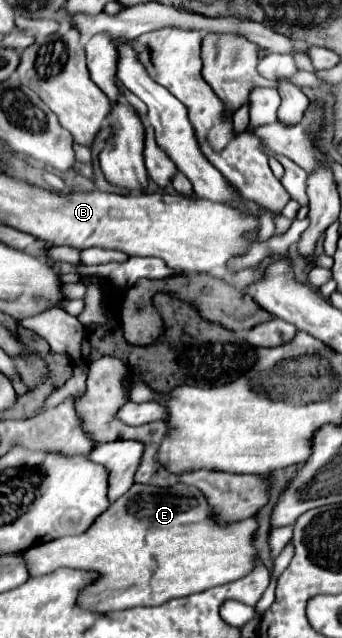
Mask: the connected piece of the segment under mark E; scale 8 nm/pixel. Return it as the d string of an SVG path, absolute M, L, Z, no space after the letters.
M176 484L166 490L156 486L132 486L128 494L118 498L106 512L102 512L86 532L78 536L64 536L52 544L44 542L34 546L26 550L24 560L30 578L50 574L58 568L94 572L96 578L84 586L76 604L94 614L108 614L134 606L160 606L172 598L188 596L192 592L202 592L212 586L242 578L242 574L252 570L252 558L256 554L252 546L254 530L254 518L246 518L234 526L216 526L210 520L204 496L194 486Z

